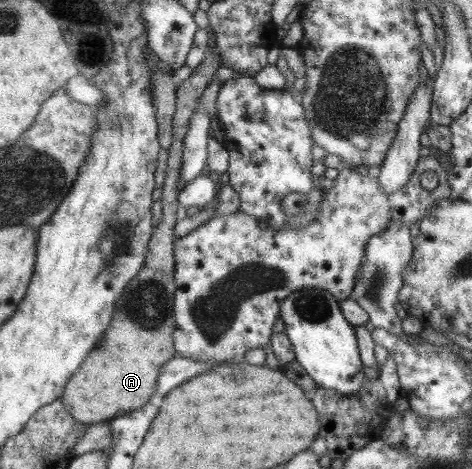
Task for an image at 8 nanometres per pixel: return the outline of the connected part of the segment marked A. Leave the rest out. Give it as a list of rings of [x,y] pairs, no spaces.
[[[214,47],[212,51],[207,51],[202,62],[191,72],[191,75],[178,82],[175,90],[175,111],[172,119],[172,143],[170,149],[168,149],[168,166],[165,170],[162,197],[160,198],[162,217],[160,217],[157,228],[154,229],[153,237],[150,238],[148,252],[145,254],[145,262],[141,271],[130,280],[117,298],[116,308],[118,310],[114,310],[114,322],[110,322],[110,330],[106,330],[106,338],[102,338],[102,344],[98,344],[100,352],[98,350],[90,352],[90,358],[88,358],[90,364],[82,362],[82,370],[78,370],[78,374],[74,376],[76,380],[70,378],[70,382],[66,384],[66,394],[62,394],[62,398],[60,398],[62,406],[66,406],[66,410],[70,410],[69,415],[78,422],[86,425],[88,423],[108,422],[110,419],[142,408],[150,400],[150,396],[154,396],[154,388],[157,386],[157,378],[161,374],[162,365],[176,356],[173,342],[173,329],[175,328],[173,294],[176,292],[173,276],[176,269],[176,263],[173,259],[173,242],[176,238],[173,235],[173,227],[176,223],[175,215],[178,208],[177,195],[180,193],[176,189],[176,185],[178,184],[178,178],[181,178],[182,142],[184,136],[188,133],[189,120],[195,108],[197,108],[198,98],[202,96],[204,88],[209,85],[211,78],[214,76],[215,68],[220,64],[219,56]]]

